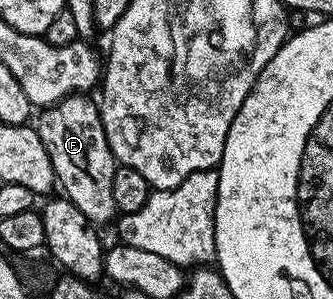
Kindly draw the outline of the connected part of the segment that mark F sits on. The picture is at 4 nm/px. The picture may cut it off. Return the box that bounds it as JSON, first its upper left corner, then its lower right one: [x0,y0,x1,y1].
[35,95,118,227]

